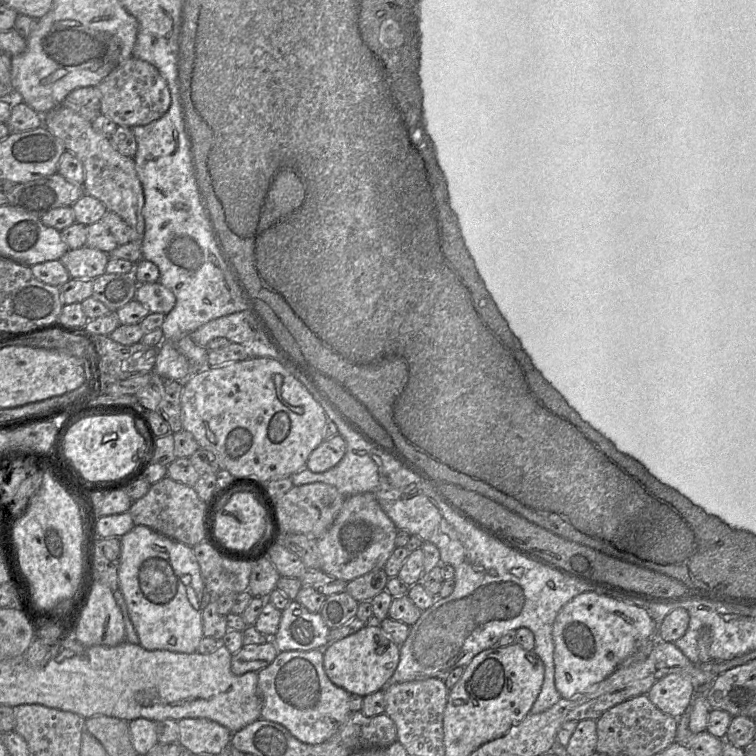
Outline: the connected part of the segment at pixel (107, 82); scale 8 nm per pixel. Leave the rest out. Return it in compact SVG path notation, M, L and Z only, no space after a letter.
M131 57L96 86L101 93L100 113L116 125L132 128L147 125L168 110L171 97L166 80L152 64Z

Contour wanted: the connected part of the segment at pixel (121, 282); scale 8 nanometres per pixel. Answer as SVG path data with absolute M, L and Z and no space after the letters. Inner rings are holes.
M104 273L93 279L92 297L102 302L111 312L135 299L139 284L133 273Z

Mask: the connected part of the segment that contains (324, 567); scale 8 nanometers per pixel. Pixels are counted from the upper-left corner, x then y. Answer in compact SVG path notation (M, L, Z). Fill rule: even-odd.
M366 492L346 496L331 527L318 539L321 555L320 570L349 582L373 570L383 569L396 548L397 530L374 494Z

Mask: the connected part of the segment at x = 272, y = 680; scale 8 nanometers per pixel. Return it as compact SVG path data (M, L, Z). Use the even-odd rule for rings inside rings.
M323 650L282 651L266 668L258 671L262 700L259 719L277 722L299 741L316 745L334 735L350 713L350 693L336 686L323 666Z

